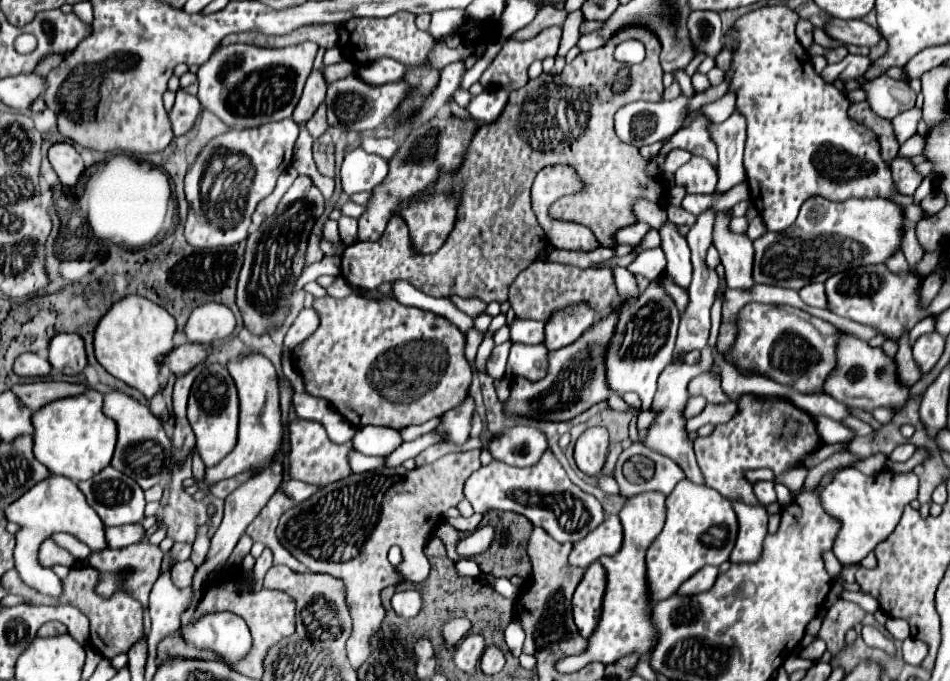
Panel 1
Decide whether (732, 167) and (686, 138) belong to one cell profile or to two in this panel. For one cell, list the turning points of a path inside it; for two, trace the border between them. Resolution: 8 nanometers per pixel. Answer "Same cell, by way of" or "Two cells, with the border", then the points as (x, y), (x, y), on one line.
Two cells, with the border (709, 122), (706, 128), (709, 133), (709, 140), (712, 140), (713, 144), (717, 147), (719, 159), (717, 170)

